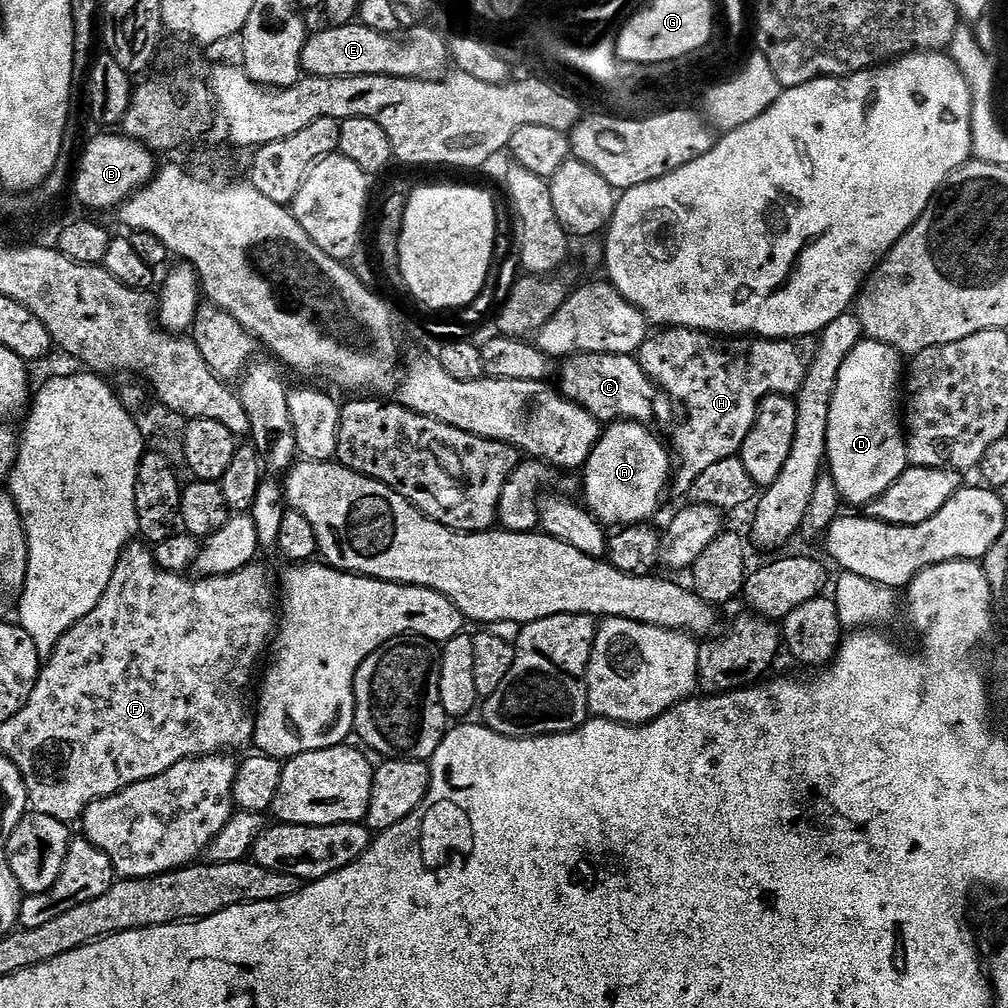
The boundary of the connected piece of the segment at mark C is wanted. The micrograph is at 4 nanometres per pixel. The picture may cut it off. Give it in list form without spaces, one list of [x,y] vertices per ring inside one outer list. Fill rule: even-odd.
[[[587,352],[577,353],[563,364],[561,396],[587,411],[599,423],[609,424],[617,419],[633,419],[640,423],[651,421],[658,390],[642,370],[637,357]]]

